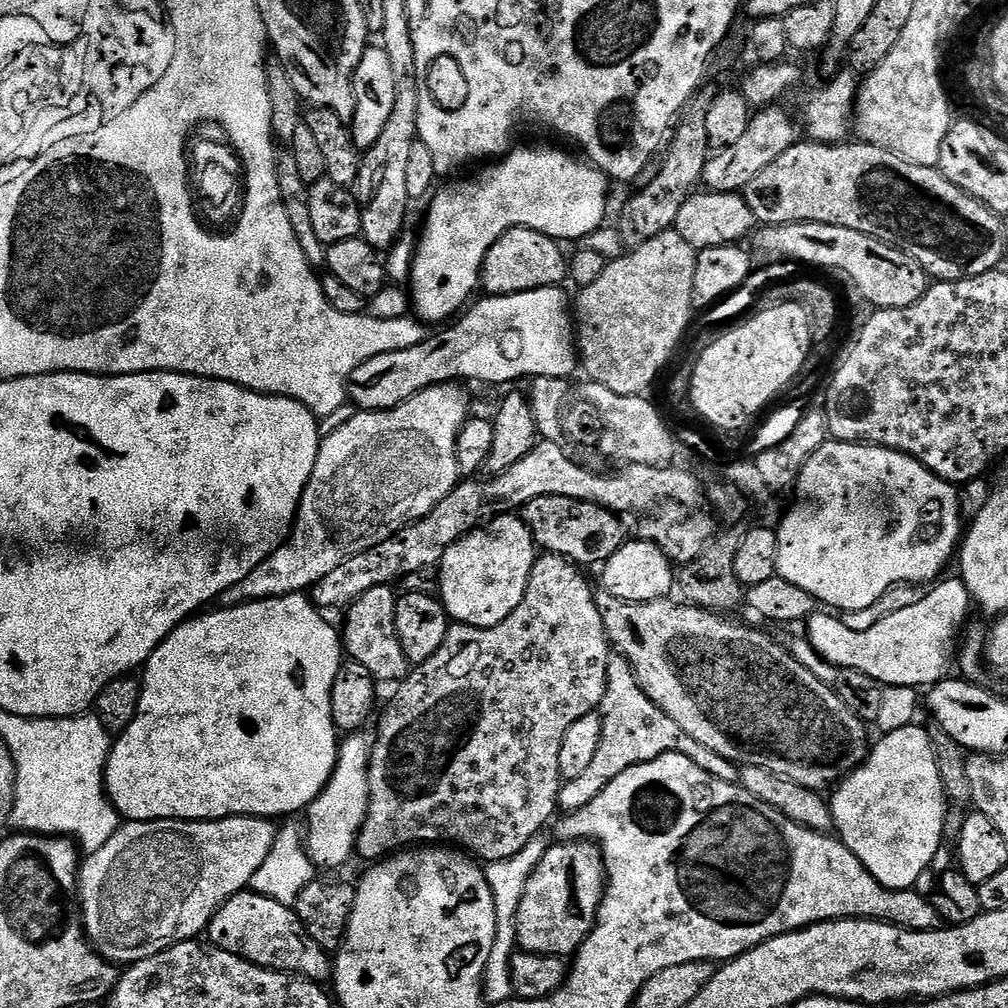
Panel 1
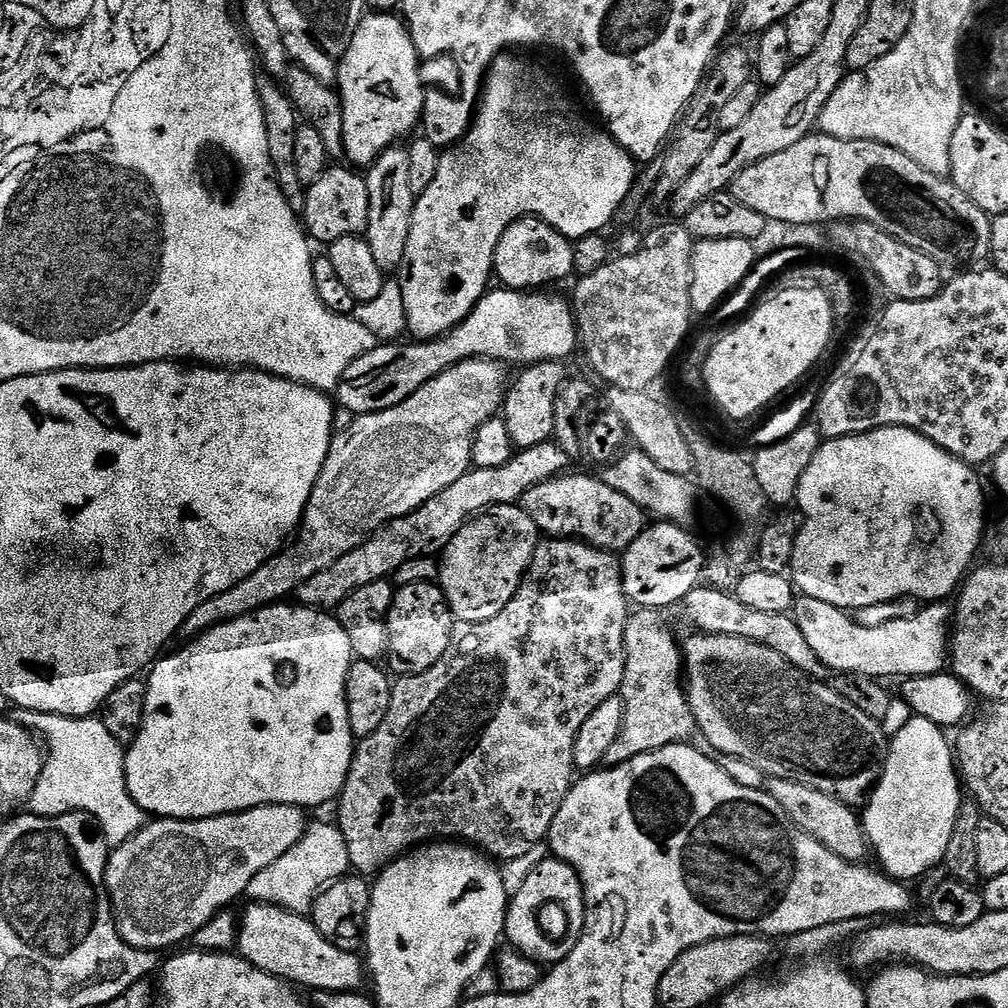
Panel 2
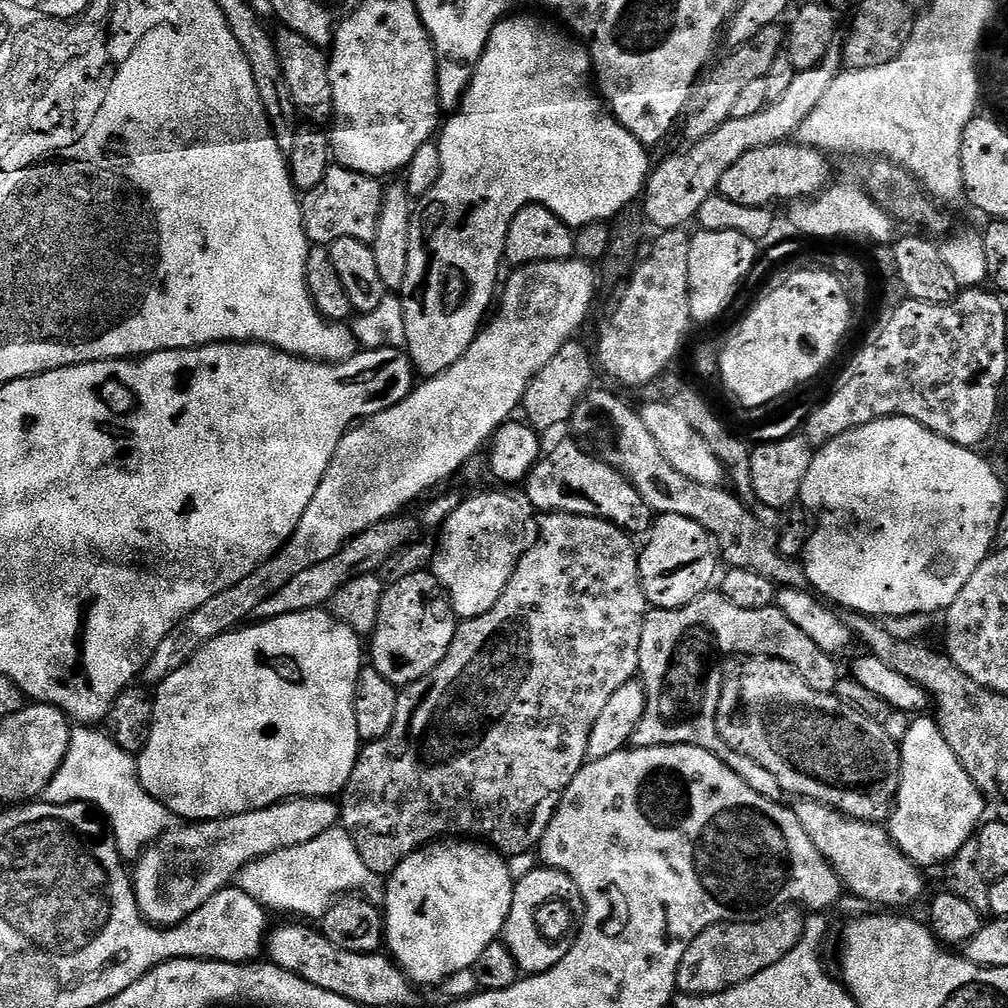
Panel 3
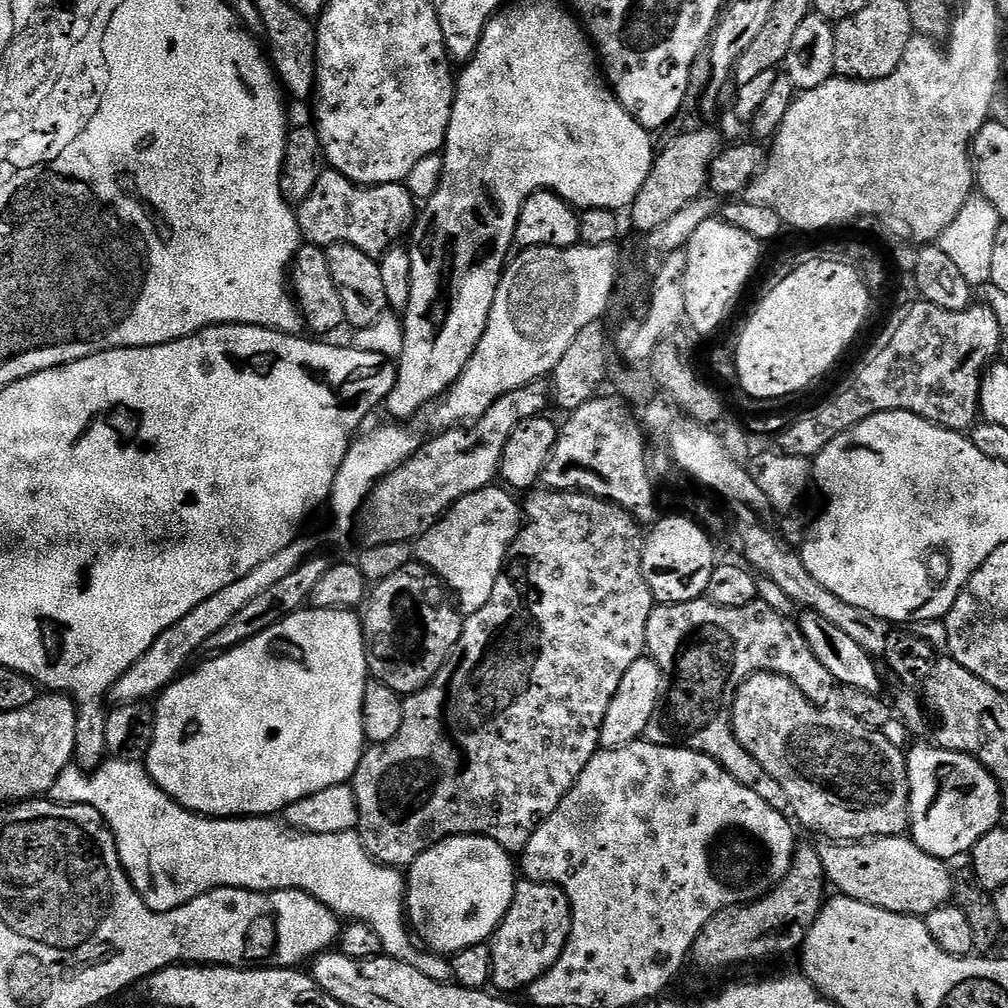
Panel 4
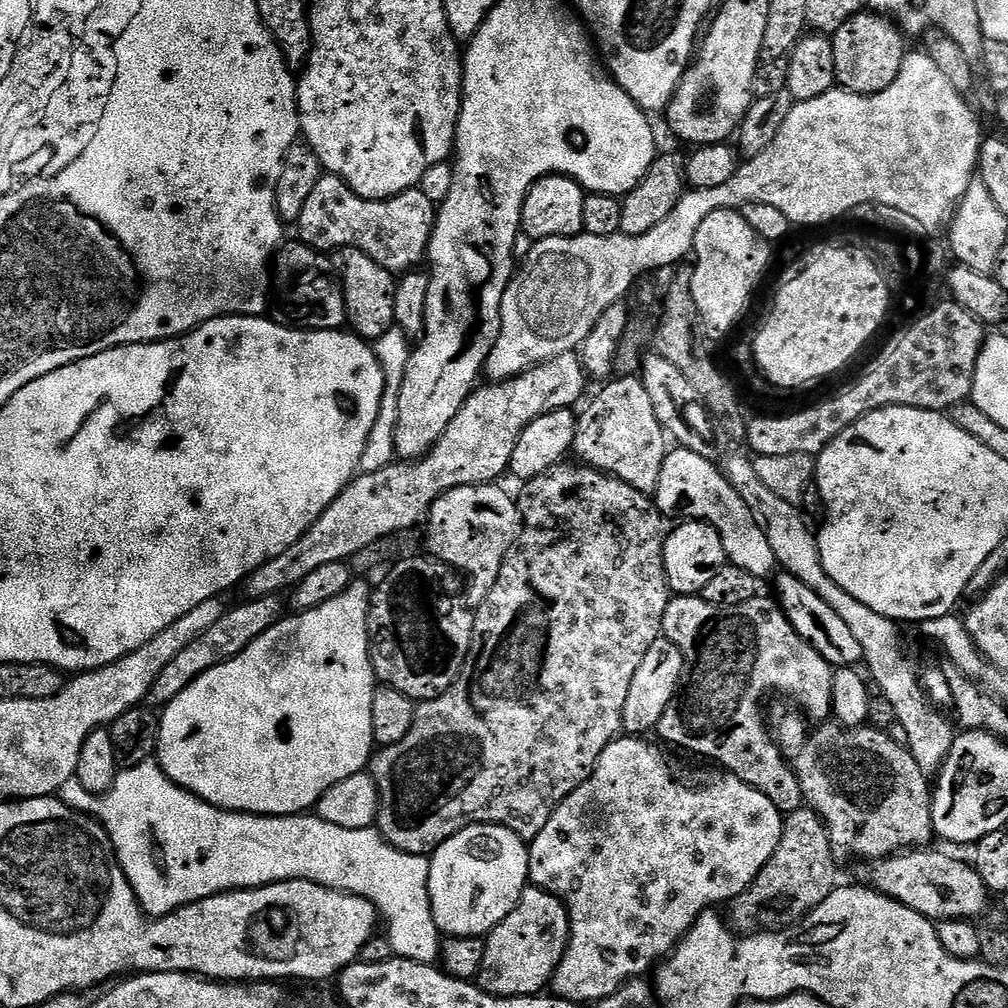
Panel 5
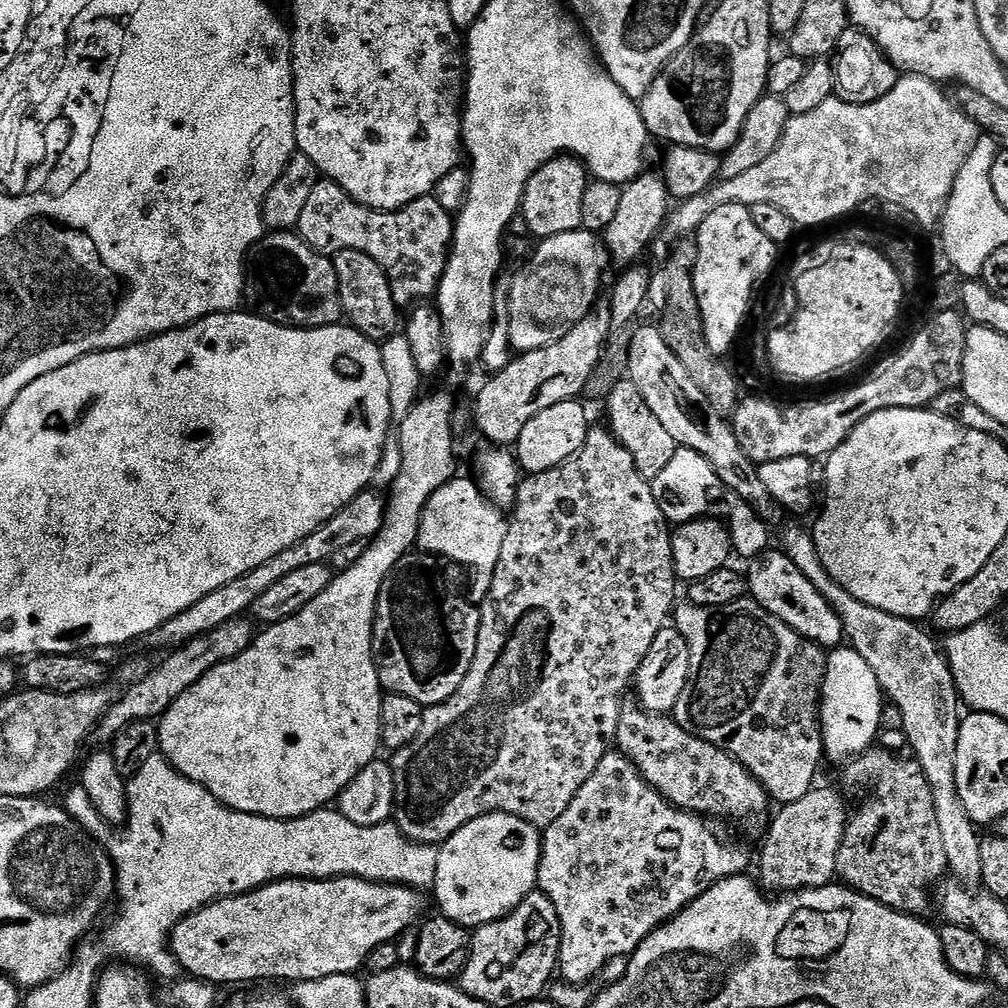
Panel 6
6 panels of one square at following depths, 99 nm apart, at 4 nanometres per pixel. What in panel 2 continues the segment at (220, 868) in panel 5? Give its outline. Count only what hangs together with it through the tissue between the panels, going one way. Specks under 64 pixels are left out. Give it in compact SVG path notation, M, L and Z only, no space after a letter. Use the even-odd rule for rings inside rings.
M23 710L15 713L14 719L16 723L24 728L35 730L41 737L48 736L48 744L46 740L46 759L44 762L44 769L38 778L38 786L34 786L34 794L28 800L27 807L30 809L31 815L34 816L61 816L67 812L87 812L93 820L96 821L101 833L106 837L109 845L115 846L124 844L134 834L138 834L140 829L146 823L146 813L140 809L134 802L134 798L130 798L128 793L128 786L126 784L126 774L124 773L124 758L126 755L126 748L121 741L114 738L114 734L110 734L110 730L106 730L103 719L93 718L90 716L51 716L45 712L25 712ZM332 824L307 825L302 839L295 844L278 862L266 866L262 874L258 874L250 882L247 895L254 898L257 904L276 904L285 908L287 912L308 914L312 911L312 904L316 897L341 876L347 876L350 872L348 863L348 843L339 827Z

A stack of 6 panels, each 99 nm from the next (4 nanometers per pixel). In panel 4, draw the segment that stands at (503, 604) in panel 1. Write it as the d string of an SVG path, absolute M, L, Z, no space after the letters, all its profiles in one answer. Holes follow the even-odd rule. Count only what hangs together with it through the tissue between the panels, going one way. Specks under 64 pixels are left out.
M504 486L466 494L466 498L459 500L437 524L430 526L430 530L415 541L415 559L429 572L439 576L454 596L456 591L459 611L465 617L473 616L486 606L486 602L490 602L490 594L494 594L498 578L504 575L512 543L520 536L522 504L511 495L516 497Z

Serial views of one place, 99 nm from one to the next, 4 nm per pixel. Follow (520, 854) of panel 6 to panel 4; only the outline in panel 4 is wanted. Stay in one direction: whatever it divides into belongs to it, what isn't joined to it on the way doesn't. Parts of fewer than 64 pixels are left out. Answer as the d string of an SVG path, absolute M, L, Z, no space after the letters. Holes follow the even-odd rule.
M451 836L442 842L438 842L432 848L427 848L427 850L411 864L408 876L408 887L406 890L406 915L410 921L411 927L414 929L415 935L436 954L455 954L475 944L491 941L496 929L499 928L502 921L504 921L505 914L510 910L510 906L516 898L518 868L517 865L516 868L512 865L512 860L514 860L513 853L509 852L507 848L502 847L496 840L492 840L489 836Z

